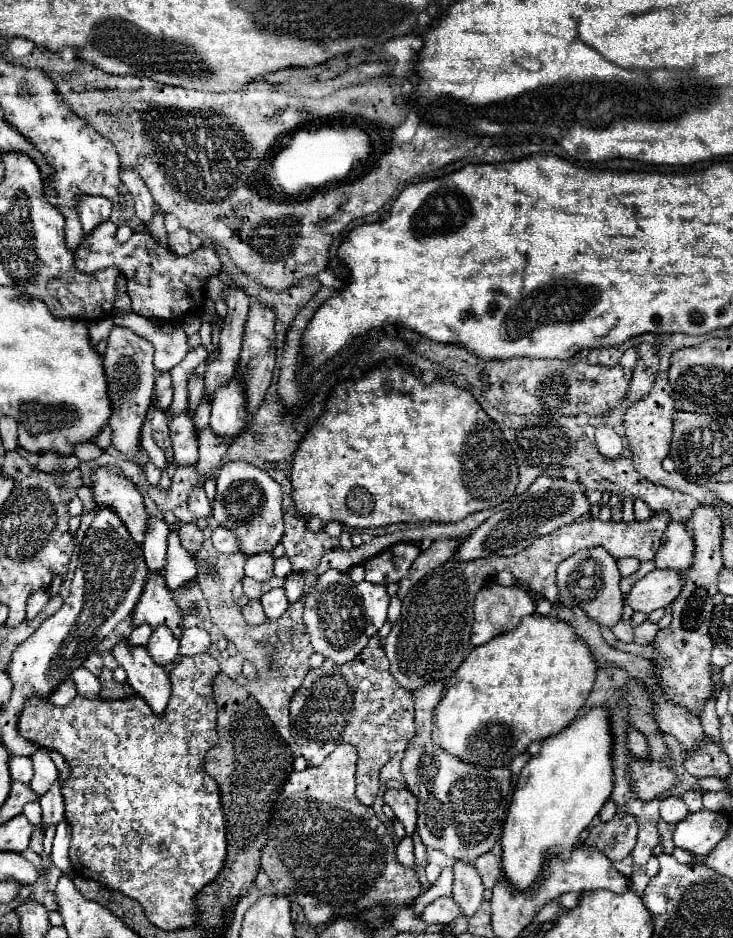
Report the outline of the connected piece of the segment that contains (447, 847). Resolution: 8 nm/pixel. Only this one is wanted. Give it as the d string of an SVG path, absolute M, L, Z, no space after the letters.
M444 681L428 683L428 687L420 687L420 691L412 691L414 707L416 707L416 735L408 743L402 759L402 773L406 787L418 799L418 835L430 849L440 849L444 855L454 857L458 861L474 861L476 857L494 849L500 839L500 831L504 829L504 809L508 809L510 799L510 769L494 769L494 767L476 767L468 765L446 751L440 751L436 743L432 743L432 715L444 691Z

